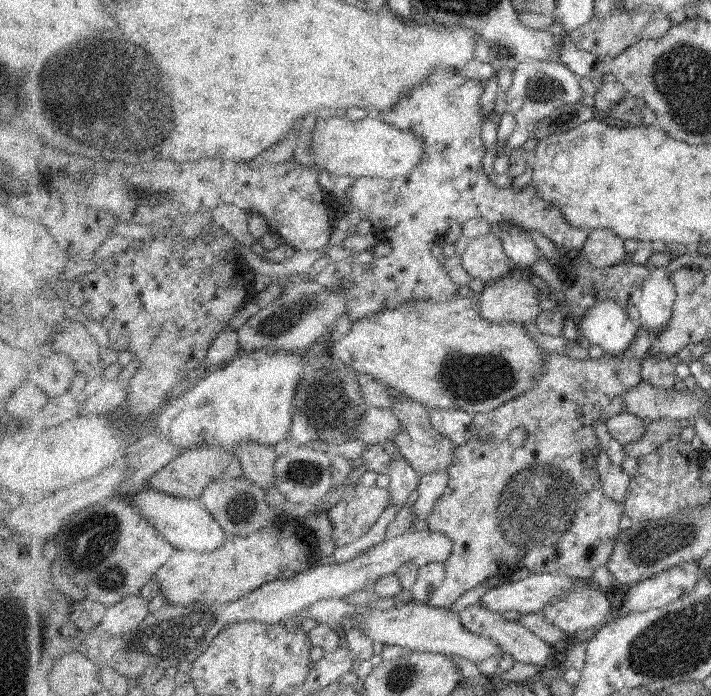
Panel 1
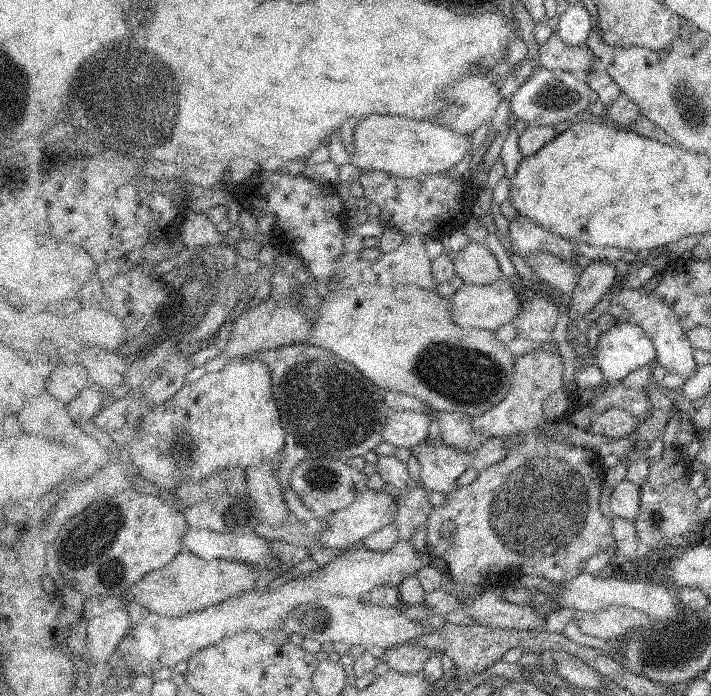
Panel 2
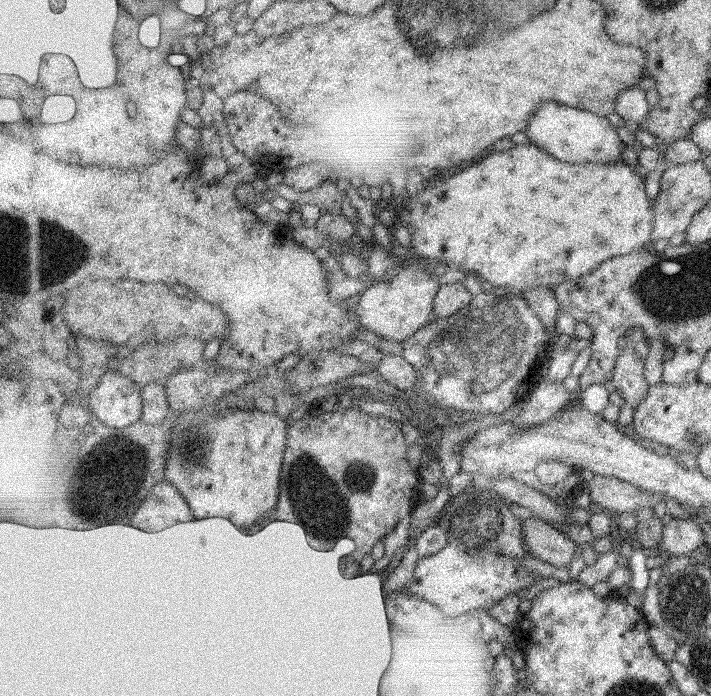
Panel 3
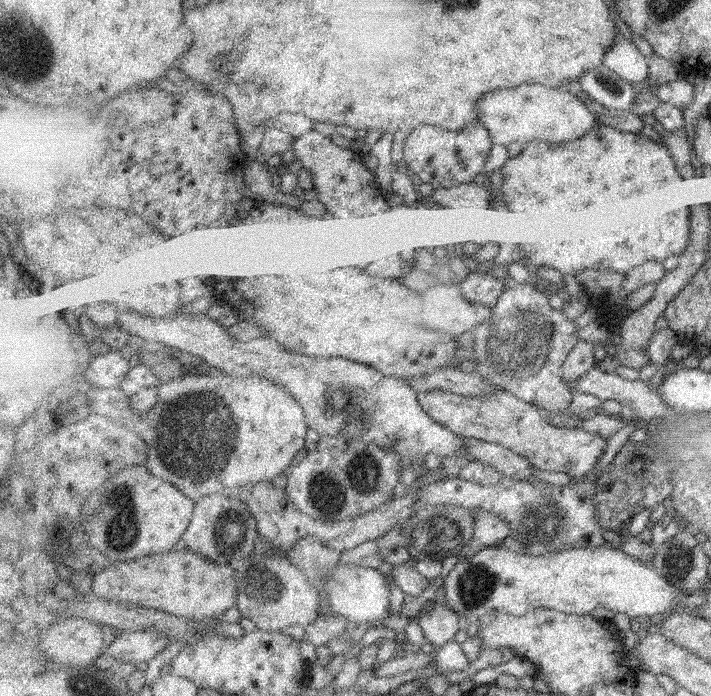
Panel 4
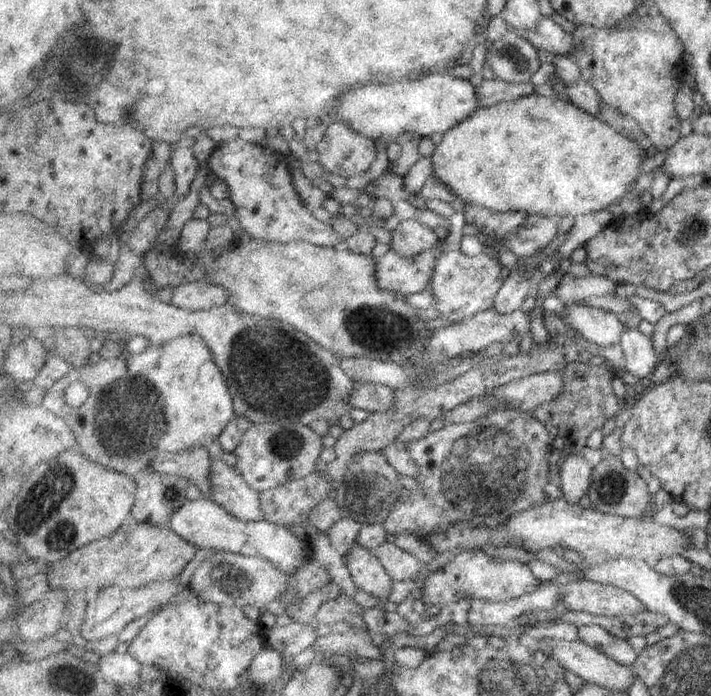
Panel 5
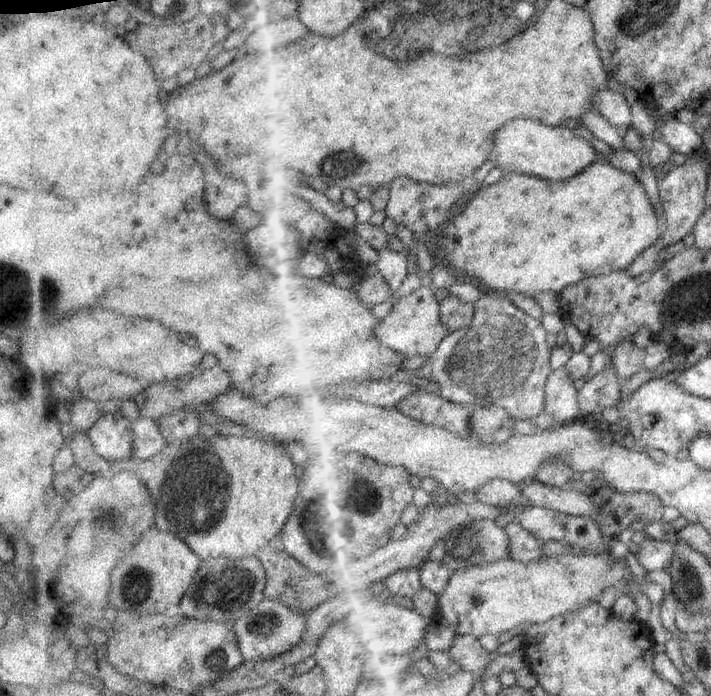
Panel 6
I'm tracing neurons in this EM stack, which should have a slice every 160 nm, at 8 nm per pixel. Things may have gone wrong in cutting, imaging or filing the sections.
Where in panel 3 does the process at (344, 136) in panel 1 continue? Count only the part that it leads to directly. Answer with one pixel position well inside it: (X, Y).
(574, 136)

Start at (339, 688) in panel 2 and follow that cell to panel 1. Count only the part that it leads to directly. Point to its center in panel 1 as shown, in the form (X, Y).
(329, 671)

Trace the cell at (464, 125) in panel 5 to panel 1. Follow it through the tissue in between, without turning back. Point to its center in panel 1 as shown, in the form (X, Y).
(643, 185)

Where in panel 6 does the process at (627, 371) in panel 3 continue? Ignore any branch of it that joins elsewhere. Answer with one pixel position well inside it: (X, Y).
(629, 358)

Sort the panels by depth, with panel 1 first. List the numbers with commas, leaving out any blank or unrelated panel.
1, 2, 5, 4, 6, 3

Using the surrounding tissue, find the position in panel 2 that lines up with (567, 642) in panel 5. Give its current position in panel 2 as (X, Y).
(618, 679)

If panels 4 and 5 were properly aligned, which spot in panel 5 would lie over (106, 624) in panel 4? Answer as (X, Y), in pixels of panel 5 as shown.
(56, 615)

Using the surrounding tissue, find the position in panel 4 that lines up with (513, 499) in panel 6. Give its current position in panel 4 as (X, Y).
(517, 493)

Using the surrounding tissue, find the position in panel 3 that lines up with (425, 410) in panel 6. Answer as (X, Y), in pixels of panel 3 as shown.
(422, 390)

